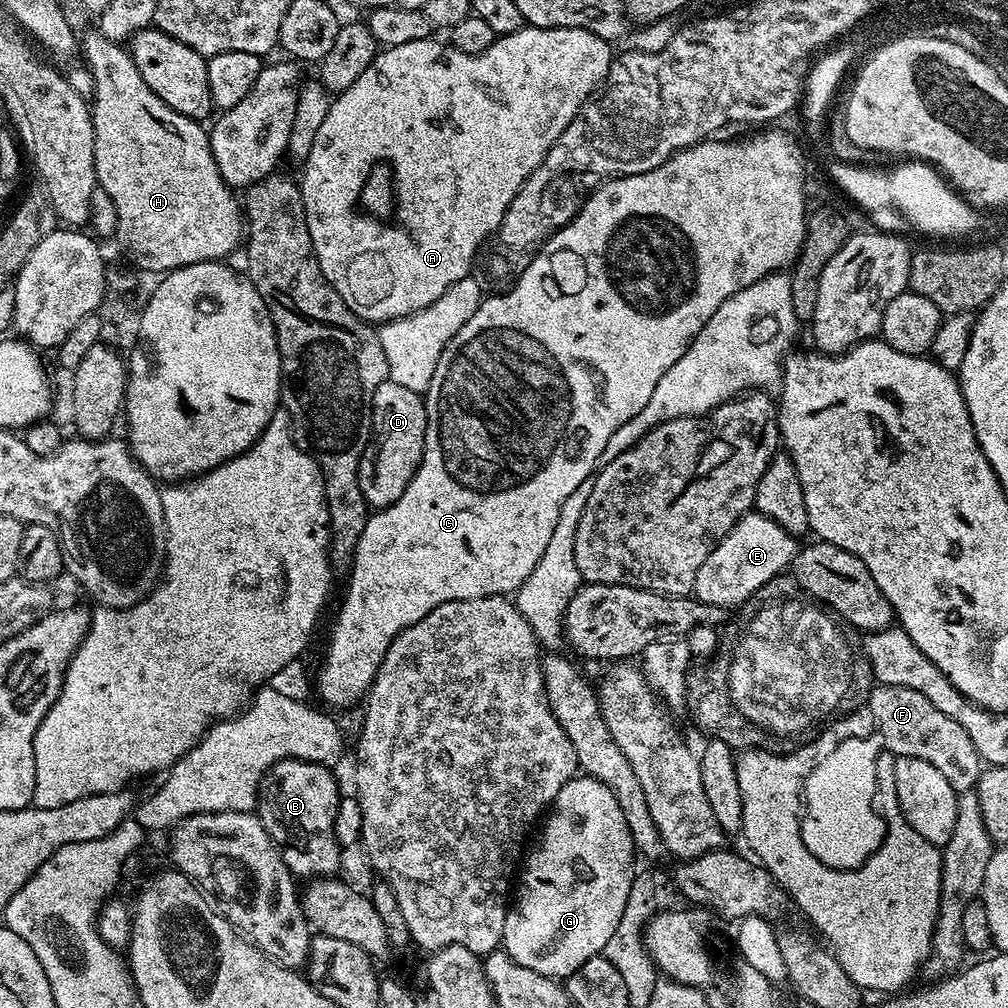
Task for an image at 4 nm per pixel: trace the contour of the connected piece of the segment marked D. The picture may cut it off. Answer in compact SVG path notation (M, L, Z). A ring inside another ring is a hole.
M384 380L378 390L374 390L372 399L372 414L370 417L370 435L368 445L364 448L364 453L358 466L358 486L366 498L366 502L373 509L389 508L410 486L414 478L416 468L422 462L424 453L424 443L426 442L426 406L424 396L414 390L406 390L406 386L398 386L398 382Z

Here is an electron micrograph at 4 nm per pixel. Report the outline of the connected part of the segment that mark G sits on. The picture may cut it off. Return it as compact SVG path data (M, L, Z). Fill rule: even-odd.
M587 774L573 776L562 790L558 790L547 816L536 845L532 849L529 847L523 857L518 872L520 885L517 888L515 885L514 899L506 914L502 950L518 962L518 966L526 966L526 970L534 970L534 974L566 978L574 974L582 962L590 962L590 958L601 955L606 942L613 937L630 893L634 845L618 798L614 798L602 782Z

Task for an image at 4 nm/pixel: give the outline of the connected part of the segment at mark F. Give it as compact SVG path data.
M876 684L868 695L866 707L876 719L876 732L881 745L892 751L893 757L922 758L930 762L946 778L959 794L975 789L982 771L982 761L974 742L966 735L966 730L951 718L946 718L931 705L928 698L918 694L918 690L906 690L906 686L886 686Z

